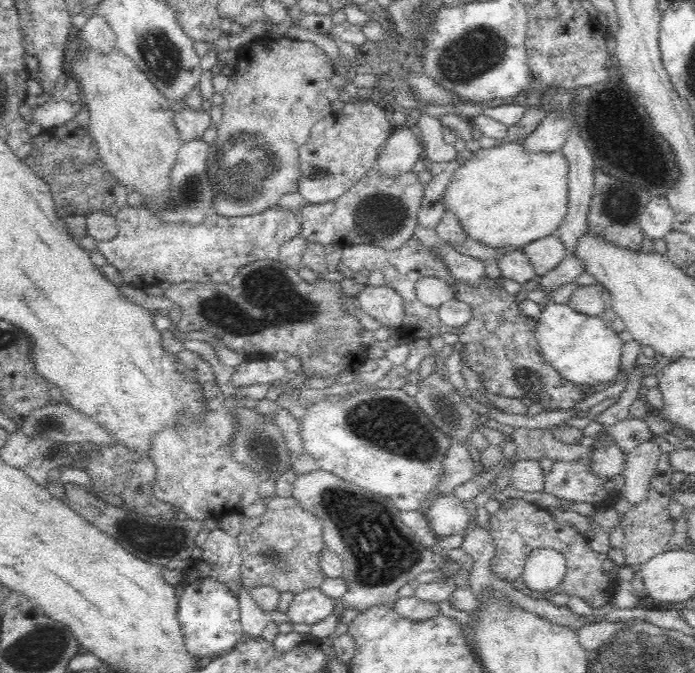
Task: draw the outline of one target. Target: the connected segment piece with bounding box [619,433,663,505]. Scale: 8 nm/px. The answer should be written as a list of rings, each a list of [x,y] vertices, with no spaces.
[[[652,433],[646,442],[638,444],[627,454],[622,474],[626,483],[619,497],[632,505],[647,498],[651,477],[656,472],[656,464],[662,453],[658,435]]]

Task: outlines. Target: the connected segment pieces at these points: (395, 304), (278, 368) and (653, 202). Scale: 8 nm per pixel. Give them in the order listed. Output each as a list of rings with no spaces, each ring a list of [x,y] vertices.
[[[364,284],[364,290],[355,296],[366,314],[373,316],[383,326],[396,329],[402,324],[404,301],[402,295],[388,286]]]
[[[271,356],[254,360],[244,360],[235,367],[231,380],[237,386],[254,386],[255,384],[268,384],[276,382],[286,376],[285,361],[275,360]]]
[[[652,196],[637,218],[643,236],[653,240],[664,239],[664,236],[673,229],[672,214],[673,210],[665,196]]]

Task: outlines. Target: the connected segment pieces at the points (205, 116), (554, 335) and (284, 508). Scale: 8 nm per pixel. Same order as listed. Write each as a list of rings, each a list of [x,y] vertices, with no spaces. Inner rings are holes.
[[[179,107],[174,111],[173,123],[183,144],[188,144],[192,140],[201,140],[211,124],[209,111],[201,109],[193,111]]]
[[[552,302],[541,310],[536,321],[540,352],[564,380],[580,387],[597,386],[600,389],[610,386],[616,376],[623,372],[624,342],[618,337],[618,332],[612,330],[599,316],[578,312],[568,303]]]
[[[279,498],[267,500],[266,511],[256,517],[241,523],[241,532],[237,537],[238,545],[242,554],[241,586],[250,591],[253,588],[271,586],[280,592],[293,592],[298,594],[308,588],[318,588],[325,576],[318,567],[317,555],[325,548],[322,543],[322,526],[313,516],[305,512],[299,503],[293,498]]]

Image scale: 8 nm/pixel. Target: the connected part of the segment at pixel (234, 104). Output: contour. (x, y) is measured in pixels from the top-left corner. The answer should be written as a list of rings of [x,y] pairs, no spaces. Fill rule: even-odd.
[[[286,34],[280,38],[260,38],[250,42],[248,46],[242,46],[244,54],[236,56],[236,65],[234,65],[233,73],[229,76],[230,81],[221,97],[218,99],[221,109],[221,121],[216,126],[218,129],[218,136],[214,145],[209,148],[209,155],[207,156],[207,169],[209,179],[214,185],[217,192],[217,213],[228,218],[238,216],[254,215],[269,208],[276,207],[277,201],[288,194],[288,192],[296,192],[296,182],[298,182],[298,148],[308,139],[310,130],[313,124],[332,113],[330,102],[326,99],[326,93],[333,80],[333,74],[336,69],[331,64],[331,59],[312,42],[300,42],[296,38],[288,38]]]

